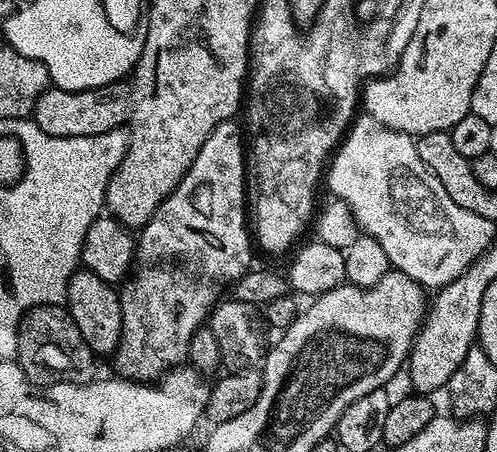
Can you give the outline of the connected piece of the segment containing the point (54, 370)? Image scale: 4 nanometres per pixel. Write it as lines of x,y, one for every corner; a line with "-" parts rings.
39,304
37,308
29,308
20,320
20,329
16,331
16,360
28,379
33,384
91,384
97,375
97,357
86,346
86,338
78,334
78,326
74,326
72,315
67,307
59,304

